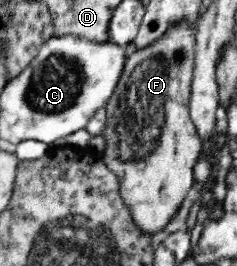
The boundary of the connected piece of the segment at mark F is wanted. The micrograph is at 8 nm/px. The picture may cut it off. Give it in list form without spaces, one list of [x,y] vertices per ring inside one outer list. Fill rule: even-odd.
[[[195,25],[173,26],[165,37],[155,45],[135,51],[125,60],[125,65],[111,97],[107,98],[103,150],[100,153],[103,164],[119,182],[119,195],[126,205],[135,228],[151,238],[154,245],[165,236],[166,228],[187,199],[190,189],[195,186],[195,169],[202,151],[202,138],[190,116],[192,71],[194,64]]]

